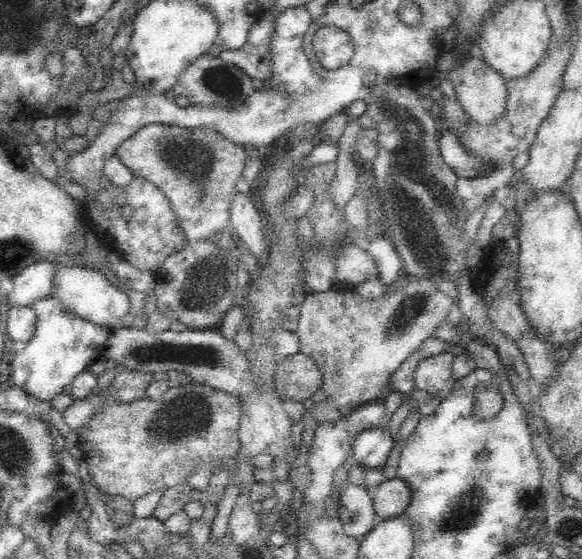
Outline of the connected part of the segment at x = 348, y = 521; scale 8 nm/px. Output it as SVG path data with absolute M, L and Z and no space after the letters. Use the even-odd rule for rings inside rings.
M346 482L340 494L338 517L345 534L360 539L383 519L376 514L373 497L366 488L353 482Z

